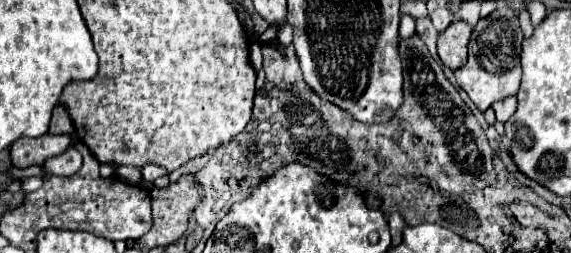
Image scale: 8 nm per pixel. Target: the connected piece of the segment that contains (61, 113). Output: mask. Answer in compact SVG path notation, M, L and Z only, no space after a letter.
M57 104L53 110L49 134L71 134L71 132L73 132L73 122L71 122L67 110L61 104Z

